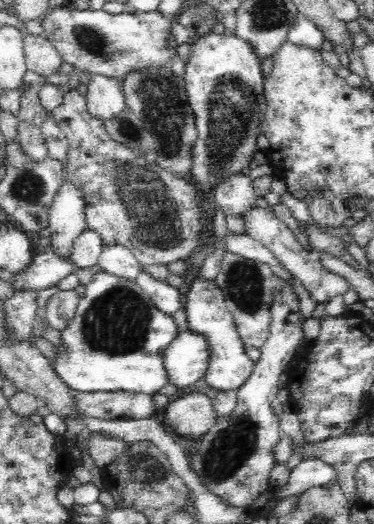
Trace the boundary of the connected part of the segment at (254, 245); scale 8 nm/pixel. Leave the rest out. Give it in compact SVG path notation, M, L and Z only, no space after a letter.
M230 232L226 236L228 236L226 247L229 253L249 259L250 261L266 263L272 267L277 276L289 281L293 279L291 273L283 267L278 259L276 259L276 256L263 243L260 243L248 234L240 235Z

